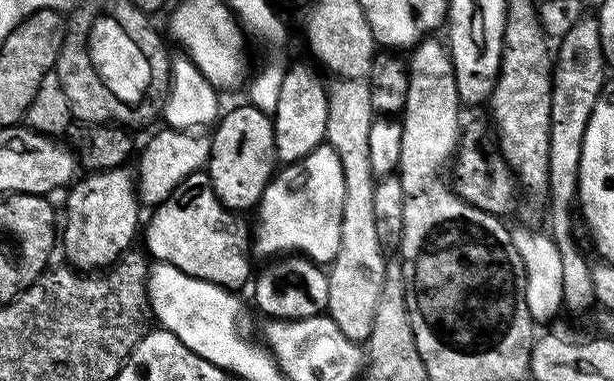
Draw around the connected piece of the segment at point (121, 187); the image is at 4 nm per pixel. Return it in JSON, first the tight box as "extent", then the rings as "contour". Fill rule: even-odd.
{"extent":[59,169,139,271],"contour":[[[106,169],[82,176],[68,190],[69,206],[65,209],[65,230],[60,230],[59,241],[65,244],[64,259],[80,271],[101,271],[112,266],[132,246],[133,236],[138,236],[137,209],[139,198],[135,181],[125,171]]]}

